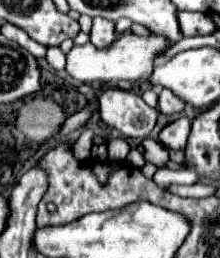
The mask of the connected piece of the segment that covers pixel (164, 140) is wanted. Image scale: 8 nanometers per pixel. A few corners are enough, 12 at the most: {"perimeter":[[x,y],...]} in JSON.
{"perimeter":[[178,117],[160,133],[168,149],[184,149],[192,121]]}

